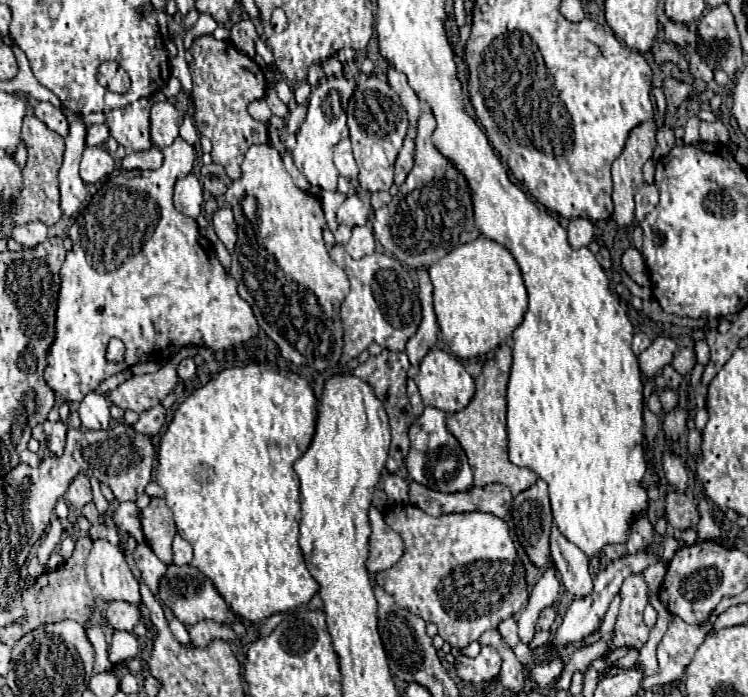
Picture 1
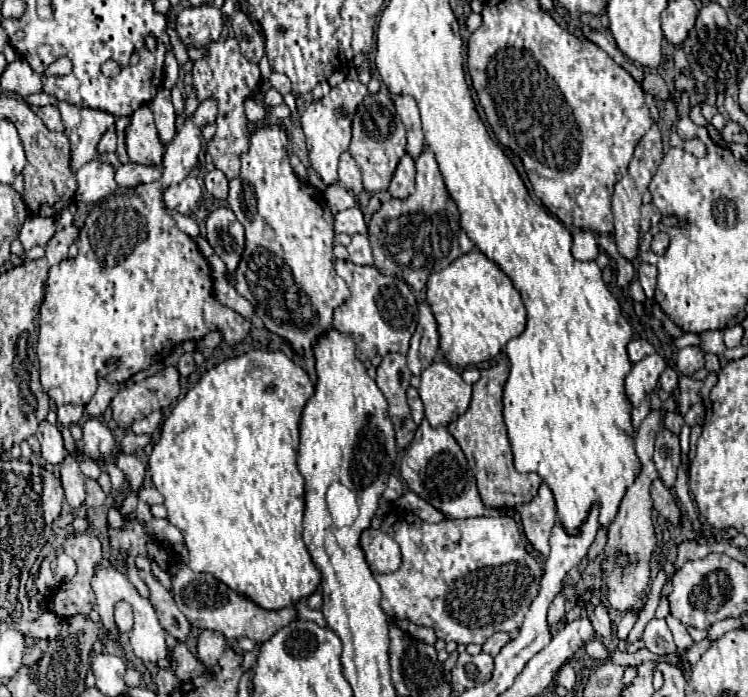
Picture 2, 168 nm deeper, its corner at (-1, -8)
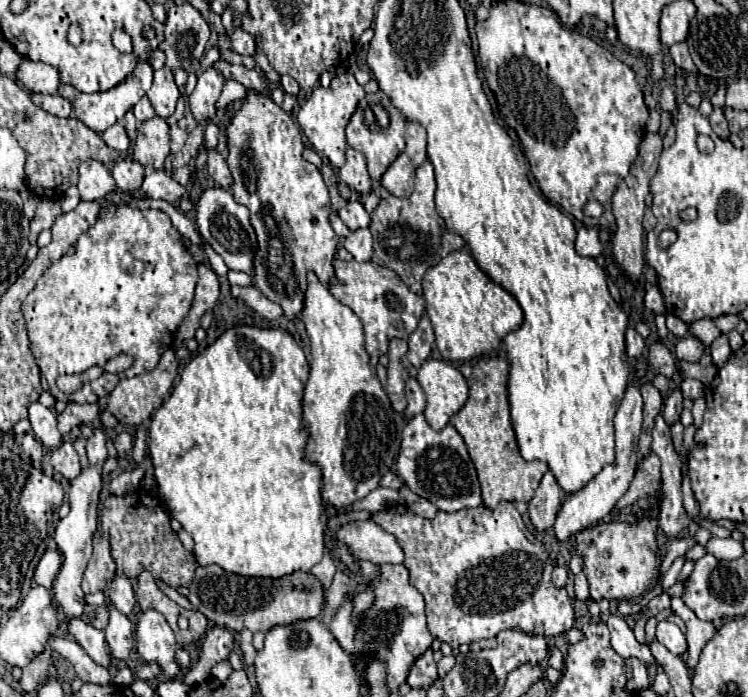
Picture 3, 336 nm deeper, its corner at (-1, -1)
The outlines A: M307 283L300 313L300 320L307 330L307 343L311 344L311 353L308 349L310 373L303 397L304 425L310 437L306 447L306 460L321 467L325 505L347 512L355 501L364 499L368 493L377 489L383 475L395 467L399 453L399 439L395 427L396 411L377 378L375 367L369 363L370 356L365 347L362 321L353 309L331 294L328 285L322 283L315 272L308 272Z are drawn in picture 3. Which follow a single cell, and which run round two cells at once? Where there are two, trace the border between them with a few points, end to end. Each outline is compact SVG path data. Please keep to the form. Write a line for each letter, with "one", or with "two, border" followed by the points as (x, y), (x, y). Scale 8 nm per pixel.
A: one

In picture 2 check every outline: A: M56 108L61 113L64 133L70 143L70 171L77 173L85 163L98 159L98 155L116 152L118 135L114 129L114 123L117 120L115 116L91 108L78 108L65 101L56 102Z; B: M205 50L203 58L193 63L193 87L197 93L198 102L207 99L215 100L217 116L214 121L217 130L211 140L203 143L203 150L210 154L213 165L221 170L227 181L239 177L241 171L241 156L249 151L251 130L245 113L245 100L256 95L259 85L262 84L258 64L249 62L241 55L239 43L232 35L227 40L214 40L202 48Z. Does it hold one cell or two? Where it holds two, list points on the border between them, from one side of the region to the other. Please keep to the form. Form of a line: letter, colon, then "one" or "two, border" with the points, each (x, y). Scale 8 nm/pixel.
A: two, border (113, 127), (110, 126), (100, 136), (96, 145), (98, 154)
B: one

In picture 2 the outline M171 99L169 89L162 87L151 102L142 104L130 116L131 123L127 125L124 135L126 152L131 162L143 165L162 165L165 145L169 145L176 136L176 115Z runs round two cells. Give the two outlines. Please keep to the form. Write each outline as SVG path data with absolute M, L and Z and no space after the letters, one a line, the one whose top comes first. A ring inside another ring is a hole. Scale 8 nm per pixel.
M162 87L157 91L155 98L148 103L150 110L153 111L159 139L164 145L169 145L176 136L176 115L171 99L169 89Z
M142 104L130 118L131 123L124 131L125 147L130 161L161 166L165 145L159 139L150 106Z

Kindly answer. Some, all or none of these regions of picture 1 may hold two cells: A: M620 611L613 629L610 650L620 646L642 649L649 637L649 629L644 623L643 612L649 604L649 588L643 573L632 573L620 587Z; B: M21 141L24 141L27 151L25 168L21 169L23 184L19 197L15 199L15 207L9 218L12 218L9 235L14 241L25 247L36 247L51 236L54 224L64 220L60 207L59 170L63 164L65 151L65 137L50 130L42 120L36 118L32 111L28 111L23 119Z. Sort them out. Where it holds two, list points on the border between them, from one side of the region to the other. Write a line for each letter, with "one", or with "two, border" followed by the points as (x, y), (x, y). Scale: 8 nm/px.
A: one
B: two, border (12, 225), (38, 220), (51, 228)

